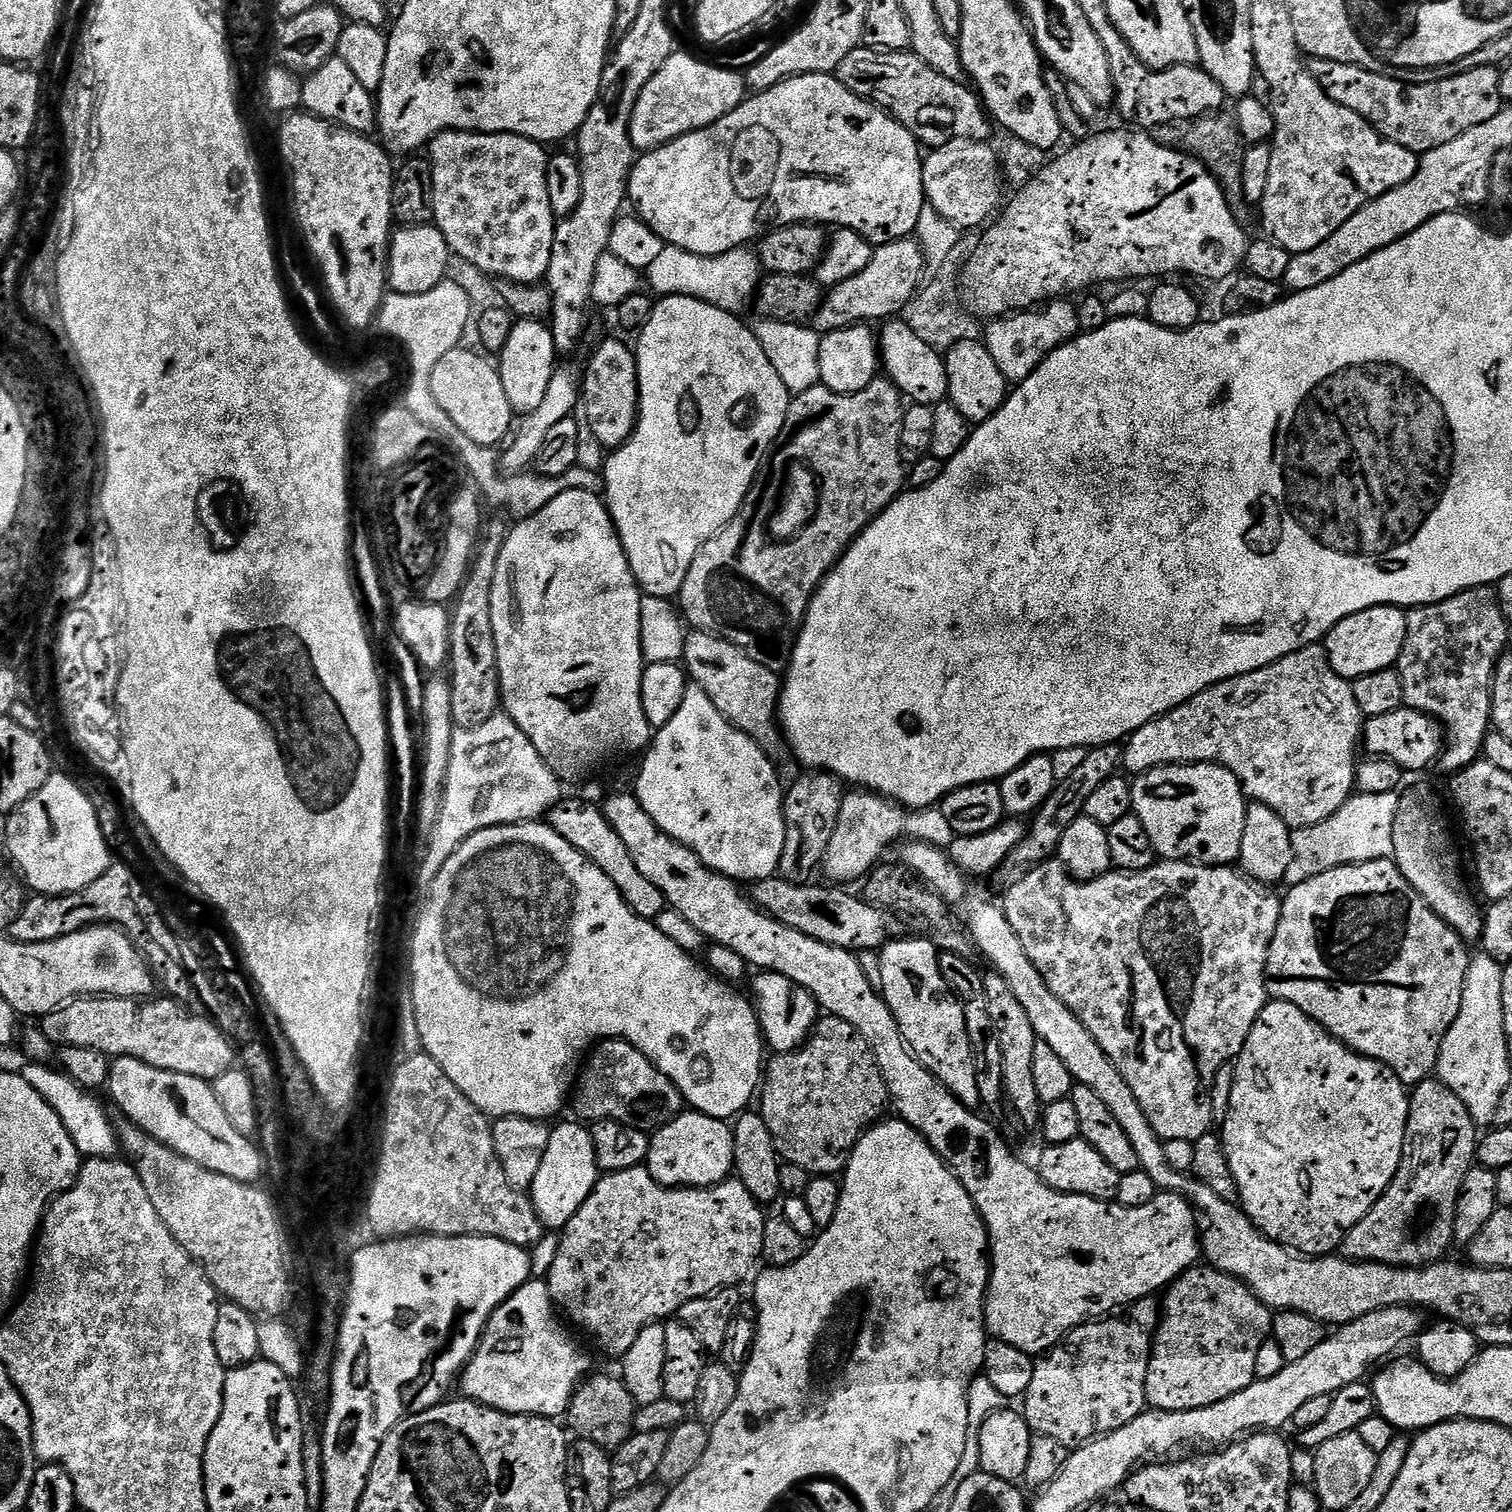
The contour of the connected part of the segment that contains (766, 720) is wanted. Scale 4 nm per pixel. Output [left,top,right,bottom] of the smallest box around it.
[683,630,786,758]

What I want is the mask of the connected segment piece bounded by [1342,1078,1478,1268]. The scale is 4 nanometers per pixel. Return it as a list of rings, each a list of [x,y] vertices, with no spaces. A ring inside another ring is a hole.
[[[1429,1078],[1415,1085],[1408,1102],[1408,1125],[1398,1174],[1394,1174],[1390,1186],[1378,1198],[1376,1205],[1345,1236],[1343,1255],[1357,1262],[1392,1264],[1395,1268],[1423,1268],[1426,1264],[1445,1259],[1449,1255],[1448,1247],[1453,1247],[1456,1239],[1454,1210],[1462,1182],[1474,1166],[1477,1143],[1478,1125],[1454,1090],[1447,1088],[1438,1078]]]

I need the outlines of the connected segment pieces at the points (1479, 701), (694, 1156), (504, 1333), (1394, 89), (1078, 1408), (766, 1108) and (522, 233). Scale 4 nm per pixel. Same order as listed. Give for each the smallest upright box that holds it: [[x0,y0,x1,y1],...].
[[1394,587,1510,774],[648,1110,735,1188],[458,1278,589,1417],[1306,58,1505,154],[1022,1296,1162,1450],[758,1014,890,1176],[426,132,558,284]]

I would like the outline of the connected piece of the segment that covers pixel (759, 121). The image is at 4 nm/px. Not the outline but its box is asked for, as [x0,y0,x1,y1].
[628,72,926,256]

